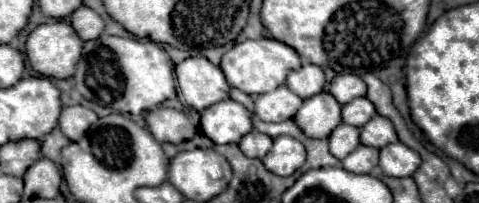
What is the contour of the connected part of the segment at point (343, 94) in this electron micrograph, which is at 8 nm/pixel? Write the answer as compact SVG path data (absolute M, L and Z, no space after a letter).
M354 73L338 75L330 83L330 93L336 97L336 101L340 105L346 105L346 103L350 103L356 97L364 97L366 95L366 83Z

